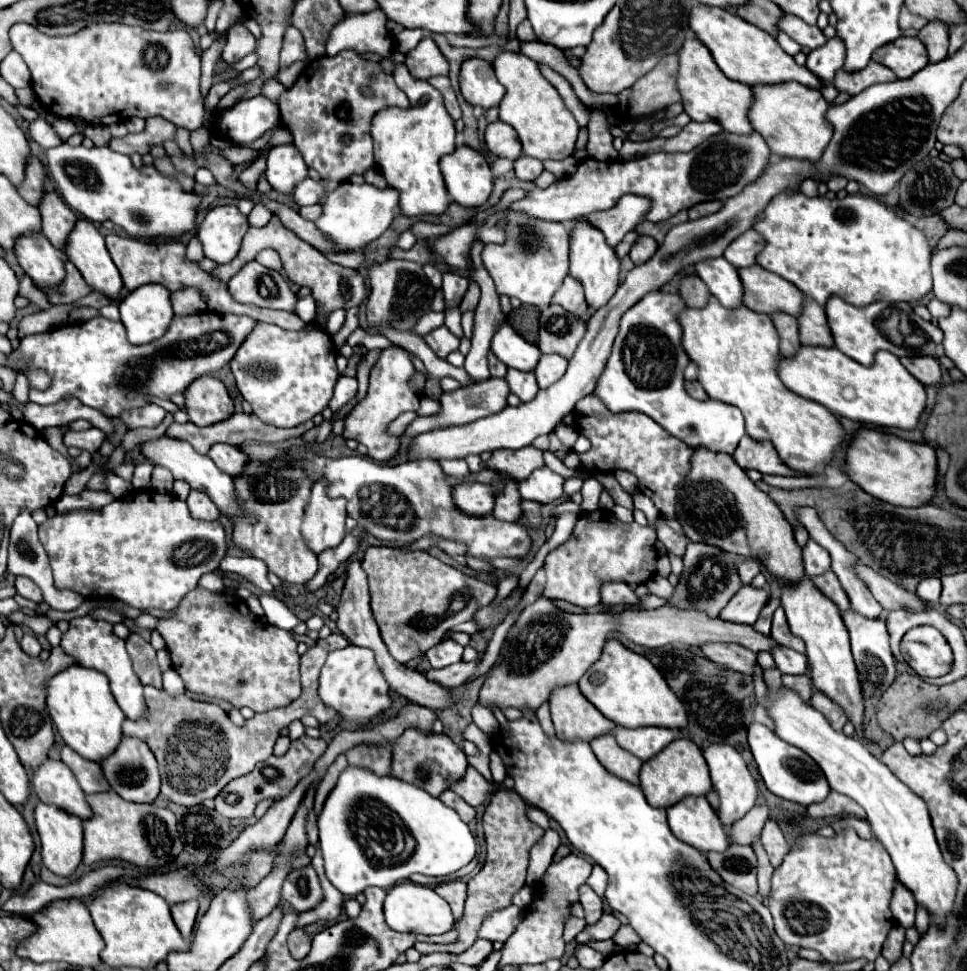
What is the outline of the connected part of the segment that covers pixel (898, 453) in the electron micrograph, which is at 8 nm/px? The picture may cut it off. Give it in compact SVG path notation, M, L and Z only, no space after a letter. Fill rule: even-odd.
M863 429L855 435L847 449L847 475L853 483L861 485L869 495L897 505L897 507L923 507L933 501L937 491L937 455L935 447L927 443L911 443L881 431Z

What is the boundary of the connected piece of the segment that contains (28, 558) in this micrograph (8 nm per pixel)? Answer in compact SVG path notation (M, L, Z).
M23 509L13 525L11 525L11 535L9 535L9 571L13 575L25 575L25 577L31 577L37 587L41 589L43 593L43 601L49 603L53 609L59 609L59 611L75 611L77 607L81 607L81 603L85 601L81 595L77 593L65 593L65 591L57 591L55 585L53 585L53 575L51 575L51 565L49 565L49 557L37 537L37 523L33 521L31 513L27 509Z

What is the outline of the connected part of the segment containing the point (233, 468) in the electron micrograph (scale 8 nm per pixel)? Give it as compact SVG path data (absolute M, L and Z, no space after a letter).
M215 443L209 449L209 457L217 463L217 467L225 473L229 473L231 477L235 477L235 473L239 473L247 461L245 453L233 445L227 443Z

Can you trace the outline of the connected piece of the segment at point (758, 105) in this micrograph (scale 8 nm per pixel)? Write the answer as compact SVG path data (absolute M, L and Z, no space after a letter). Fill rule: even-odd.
M789 81L773 87L753 87L753 93L755 103L749 111L749 121L753 123L753 129L767 141L771 155L819 161L833 137L833 125L827 121L829 103L823 99L821 91Z

